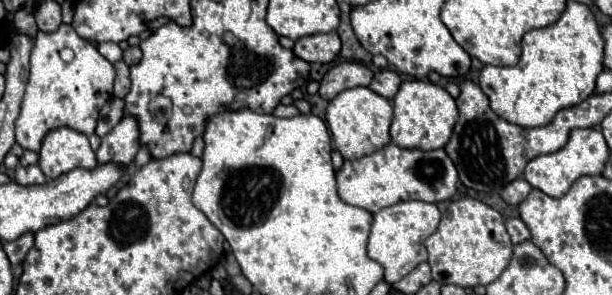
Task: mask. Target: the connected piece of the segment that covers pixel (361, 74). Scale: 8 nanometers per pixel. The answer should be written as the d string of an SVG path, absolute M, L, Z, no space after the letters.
M341 62L335 64L321 80L319 86L319 96L323 100L331 100L335 98L339 92L347 90L347 88L355 88L355 86L369 86L373 74L369 68L365 68L363 64L357 62Z

